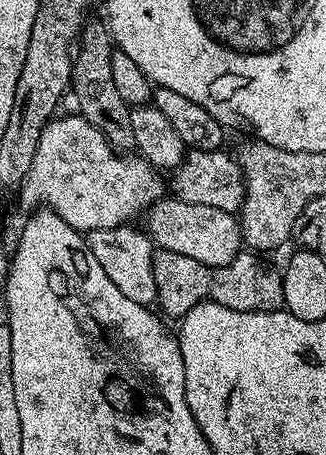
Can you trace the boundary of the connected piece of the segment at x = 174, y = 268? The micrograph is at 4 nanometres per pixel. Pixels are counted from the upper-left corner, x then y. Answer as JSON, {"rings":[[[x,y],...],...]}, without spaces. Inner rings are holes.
{"rings":[[[158,250],[154,255],[154,279],[156,280],[156,306],[167,319],[181,320],[196,304],[212,301],[224,304],[224,308],[232,308],[236,312],[268,312],[284,307],[284,284],[282,270],[273,270],[266,262],[261,262],[254,252],[238,254],[227,266],[205,266],[200,260],[192,260],[192,256],[184,256],[180,252]]]}

